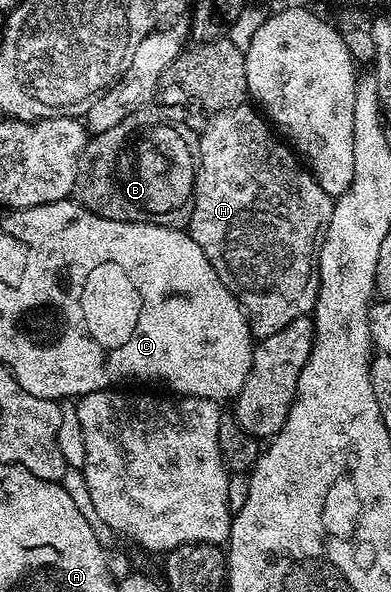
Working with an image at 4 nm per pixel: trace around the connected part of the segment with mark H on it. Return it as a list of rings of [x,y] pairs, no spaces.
[[[242,106],[223,110],[216,118],[205,125],[199,136],[199,159],[197,161],[197,185],[193,187],[193,213],[187,221],[189,237],[207,254],[211,266],[215,266],[215,274],[219,274],[221,281],[233,292],[233,297],[241,303],[249,323],[253,329],[254,337],[264,338],[286,328],[289,323],[300,316],[309,316],[313,311],[313,305],[317,302],[317,259],[321,254],[321,248],[325,245],[325,231],[331,222],[334,197],[325,193],[323,186],[308,167],[295,155],[294,149],[274,129],[270,121],[256,107]]]

